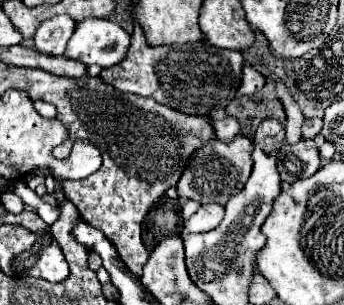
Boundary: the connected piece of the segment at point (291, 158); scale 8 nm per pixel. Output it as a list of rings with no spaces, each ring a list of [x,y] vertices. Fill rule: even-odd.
[[[304,139],[296,145],[284,145],[278,151],[278,173],[282,187],[288,187],[298,179],[312,177],[320,167],[322,159],[314,139]]]

